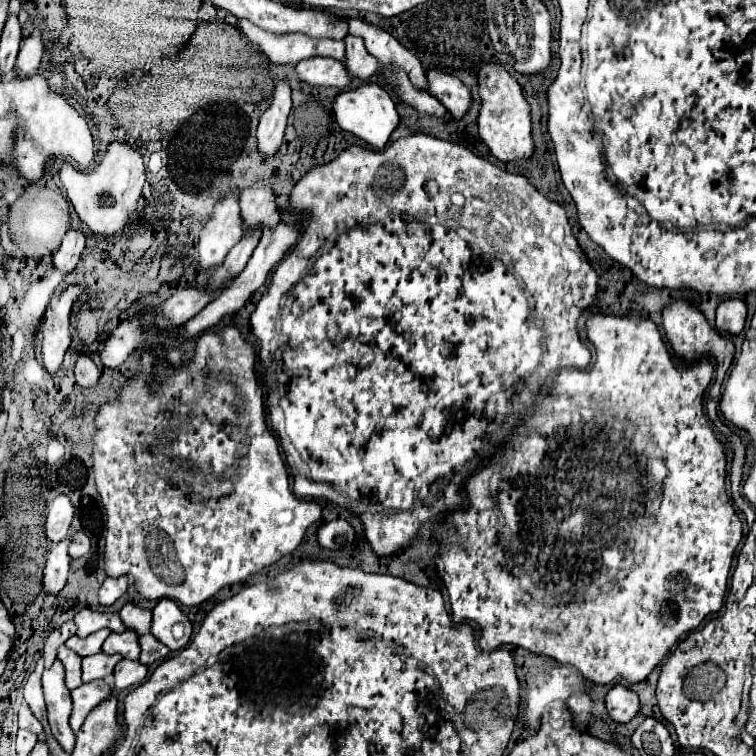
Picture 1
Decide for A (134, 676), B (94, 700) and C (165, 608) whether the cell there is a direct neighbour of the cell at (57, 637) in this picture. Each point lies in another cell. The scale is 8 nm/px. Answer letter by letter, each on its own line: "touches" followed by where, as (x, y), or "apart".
A: apart
B: apart
C: apart

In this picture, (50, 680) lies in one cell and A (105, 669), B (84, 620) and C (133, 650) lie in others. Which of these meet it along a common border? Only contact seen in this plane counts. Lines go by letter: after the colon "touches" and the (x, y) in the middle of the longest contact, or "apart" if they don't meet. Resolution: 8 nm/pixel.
A: apart
B: apart
C: apart

